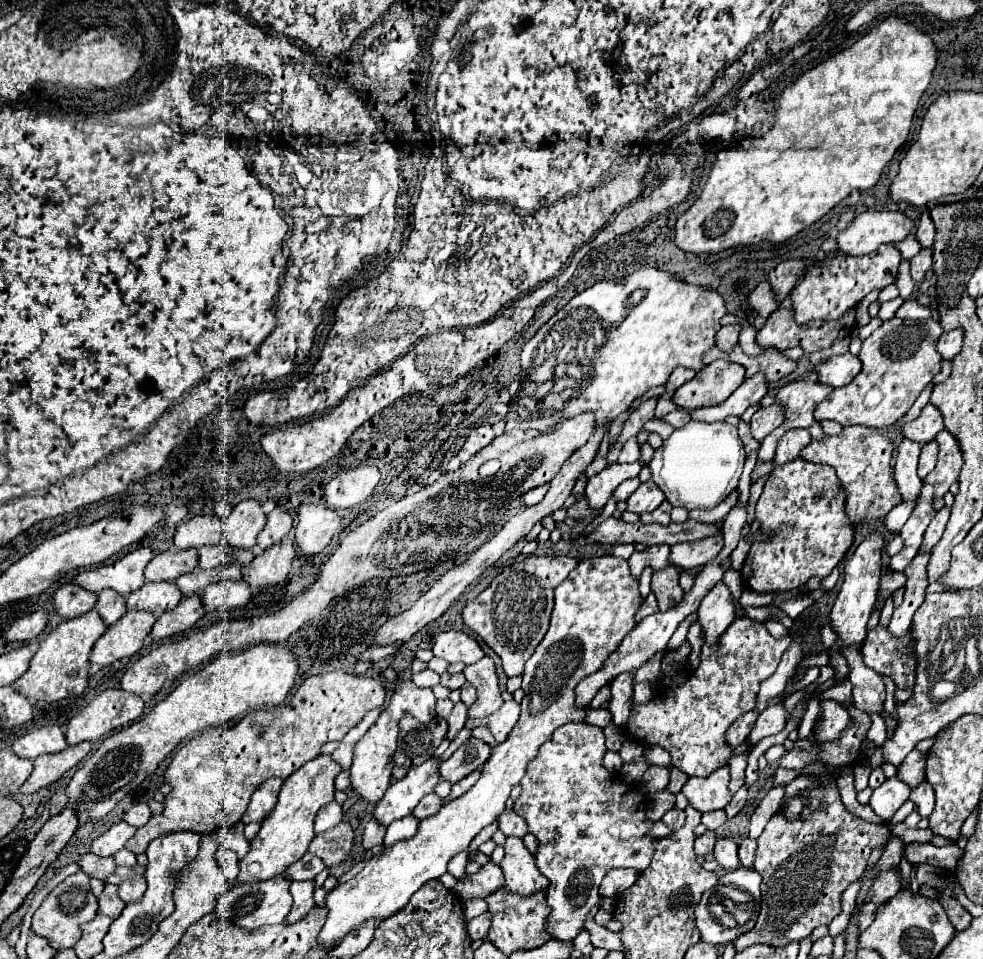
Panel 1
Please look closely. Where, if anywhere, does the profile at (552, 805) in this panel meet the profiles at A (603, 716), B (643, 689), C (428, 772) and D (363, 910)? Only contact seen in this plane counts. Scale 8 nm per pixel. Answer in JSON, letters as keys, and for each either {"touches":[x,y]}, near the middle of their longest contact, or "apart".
{"A":{"touches":[593,724]},"B":"apart","C":"apart","D":{"touches":[544,742]}}

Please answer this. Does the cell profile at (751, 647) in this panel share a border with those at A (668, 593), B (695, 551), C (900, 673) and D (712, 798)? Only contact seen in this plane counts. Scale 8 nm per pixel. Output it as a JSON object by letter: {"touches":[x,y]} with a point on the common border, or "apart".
{"A":"apart","B":"apart","C":"apart","D":{"touches":[709,773]}}

